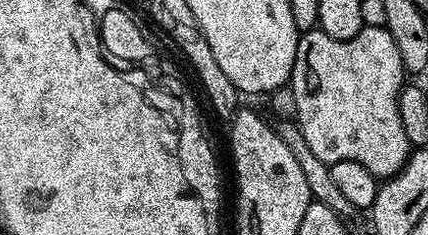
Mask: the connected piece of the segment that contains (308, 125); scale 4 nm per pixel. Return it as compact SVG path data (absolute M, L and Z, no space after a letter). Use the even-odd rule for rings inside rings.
M366 26L351 40L335 40L319 28L304 31L297 39L291 87L293 106L297 109L295 121L303 132L303 140L307 140L307 148L324 162L355 160L379 180L392 178L405 167L411 153L397 103L406 82L407 71L403 60L399 60L399 48L395 48L395 40L391 40L391 32L384 26Z

